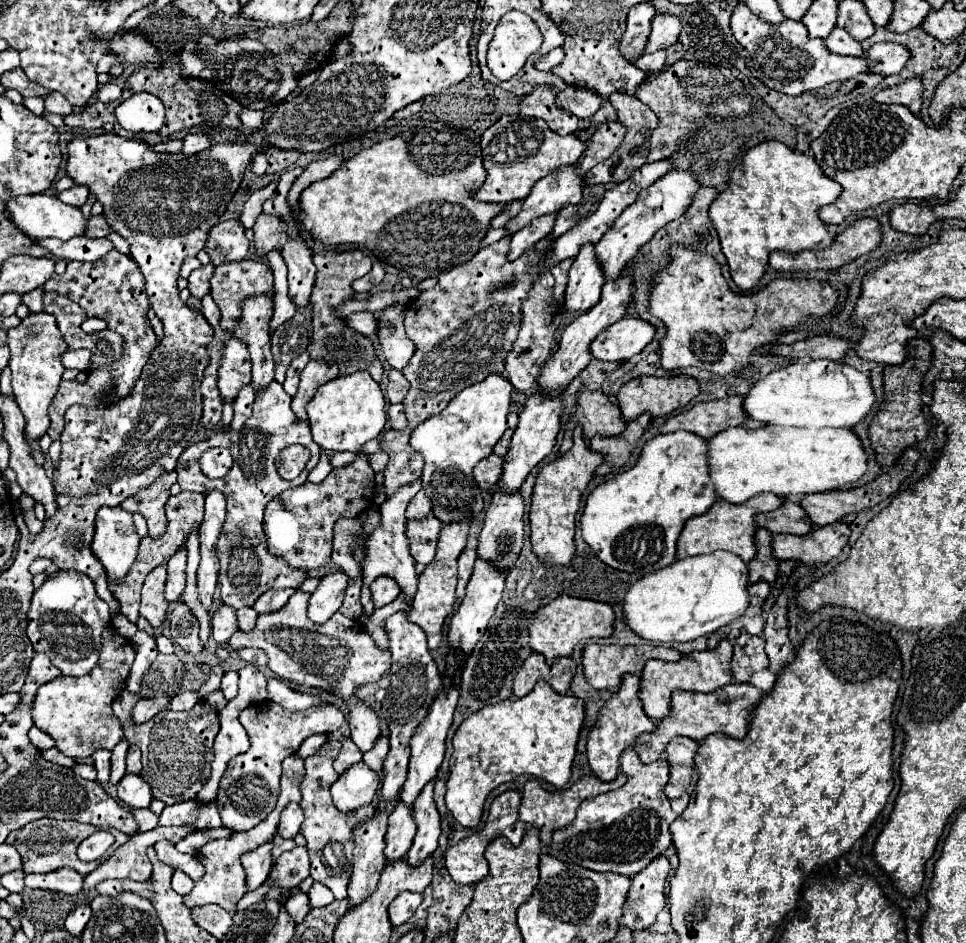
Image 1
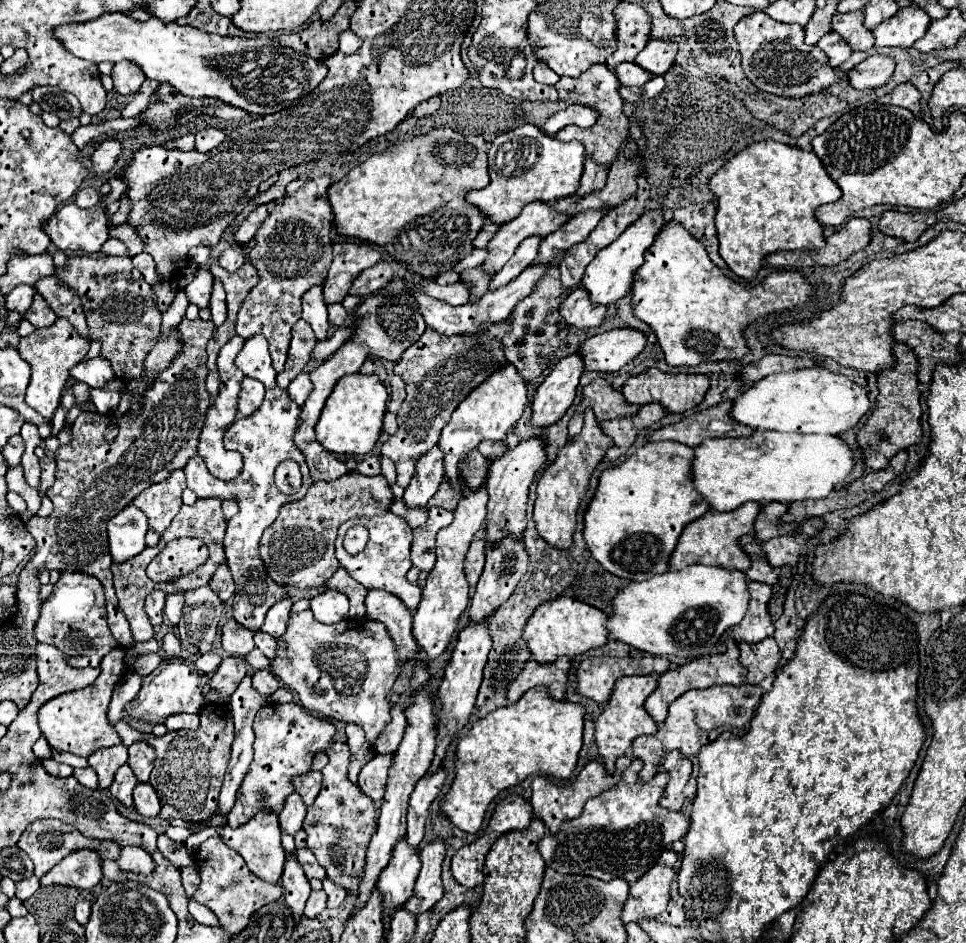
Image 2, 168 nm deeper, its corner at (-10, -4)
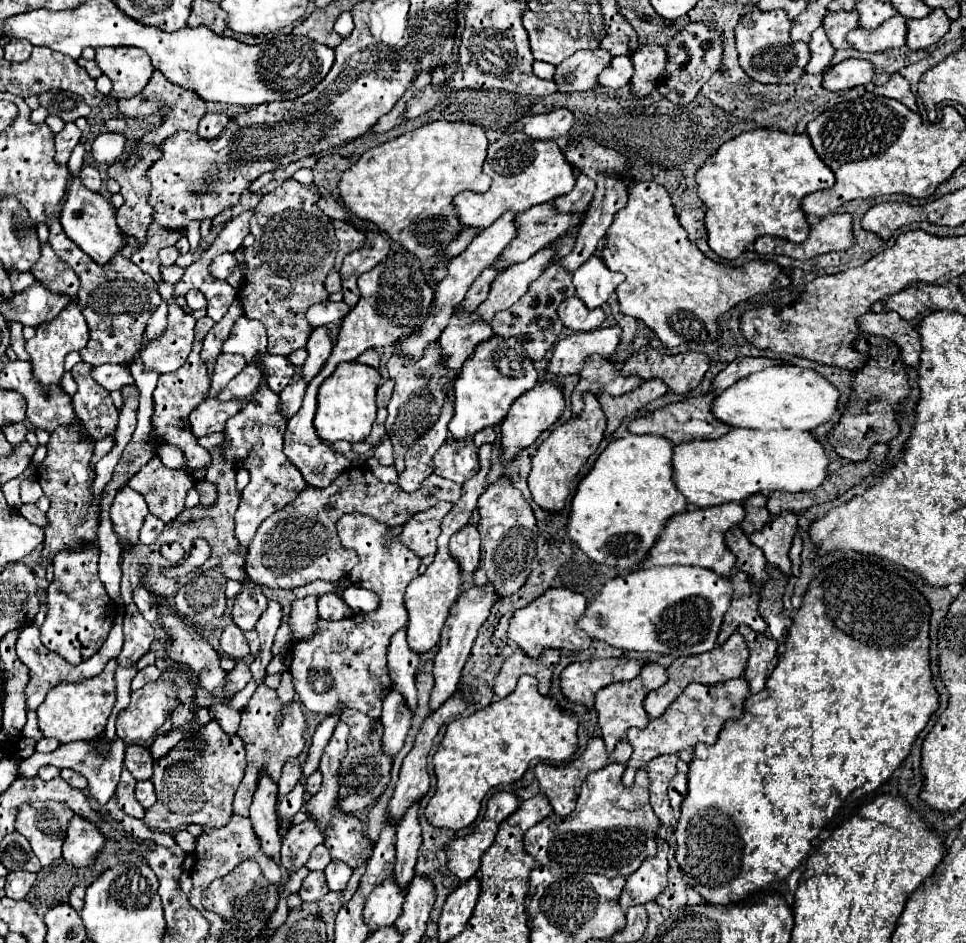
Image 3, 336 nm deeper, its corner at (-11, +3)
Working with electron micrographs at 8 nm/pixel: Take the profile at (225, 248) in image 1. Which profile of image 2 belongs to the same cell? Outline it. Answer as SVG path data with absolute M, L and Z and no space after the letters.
M232 244L232 246L228 246L220 254L220 260L218 260L218 264L222 268L226 268L228 272L238 270L244 262L246 262L246 244Z

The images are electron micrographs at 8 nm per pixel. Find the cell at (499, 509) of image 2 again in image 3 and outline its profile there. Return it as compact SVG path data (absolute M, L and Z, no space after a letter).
M505 477L479 497L479 533L481 533L481 563L473 573L475 585L487 585L491 581L495 589L499 589L499 599L519 591L519 585L527 581L531 575L531 561L535 557L535 541L537 541L537 523L531 511L531 505L523 499L521 491L517 491L511 481Z

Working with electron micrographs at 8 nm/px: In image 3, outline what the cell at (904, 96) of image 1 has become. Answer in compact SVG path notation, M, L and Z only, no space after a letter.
M895 73L885 85L875 87L875 93L883 95L883 97L891 97L901 101L903 105L907 105L911 111L917 111L917 103L915 103L915 95L909 89L909 81L905 77L901 77L899 73Z

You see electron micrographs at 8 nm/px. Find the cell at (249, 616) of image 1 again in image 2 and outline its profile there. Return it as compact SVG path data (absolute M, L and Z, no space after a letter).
M254 632L254 644L256 644L256 648L260 648L270 660L274 658L274 652L276 652L276 642L274 642L274 638L270 638L270 636L266 636L266 632Z

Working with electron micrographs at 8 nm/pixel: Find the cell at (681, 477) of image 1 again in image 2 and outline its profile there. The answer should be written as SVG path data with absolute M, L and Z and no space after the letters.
M648 442L646 446L638 448L636 454L632 454L624 464L616 466L616 468L608 468L600 474L600 482L598 482L598 490L586 510L586 516L584 516L584 540L588 544L588 550L592 552L592 556L608 570L612 572L614 576L620 576L620 578L628 578L628 580L648 580L652 578L654 574L664 574L668 568L670 568L670 556L678 544L678 538L684 530L686 524L690 524L692 520L698 520L702 518L710 506L706 504L706 500L702 500L702 496L698 496L698 490L694 488L694 478L692 478L692 460L694 460L694 448L686 446L686 444L678 444L678 442Z

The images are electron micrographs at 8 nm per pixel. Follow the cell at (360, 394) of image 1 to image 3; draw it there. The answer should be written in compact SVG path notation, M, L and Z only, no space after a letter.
M357 361L339 363L337 369L323 381L317 393L317 413L313 425L317 435L325 443L333 443L337 439L345 439L349 443L363 441L371 433L371 425L375 421L375 391L381 383L381 375L377 369L361 365Z

